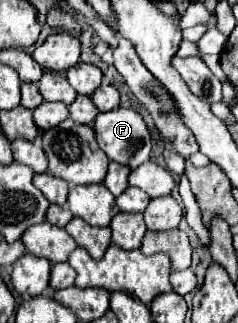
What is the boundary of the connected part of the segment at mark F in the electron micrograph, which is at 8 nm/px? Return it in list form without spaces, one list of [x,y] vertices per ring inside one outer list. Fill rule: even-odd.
[[[116,107],[98,113],[94,131],[100,149],[110,161],[136,169],[150,159],[150,131],[138,111]]]

